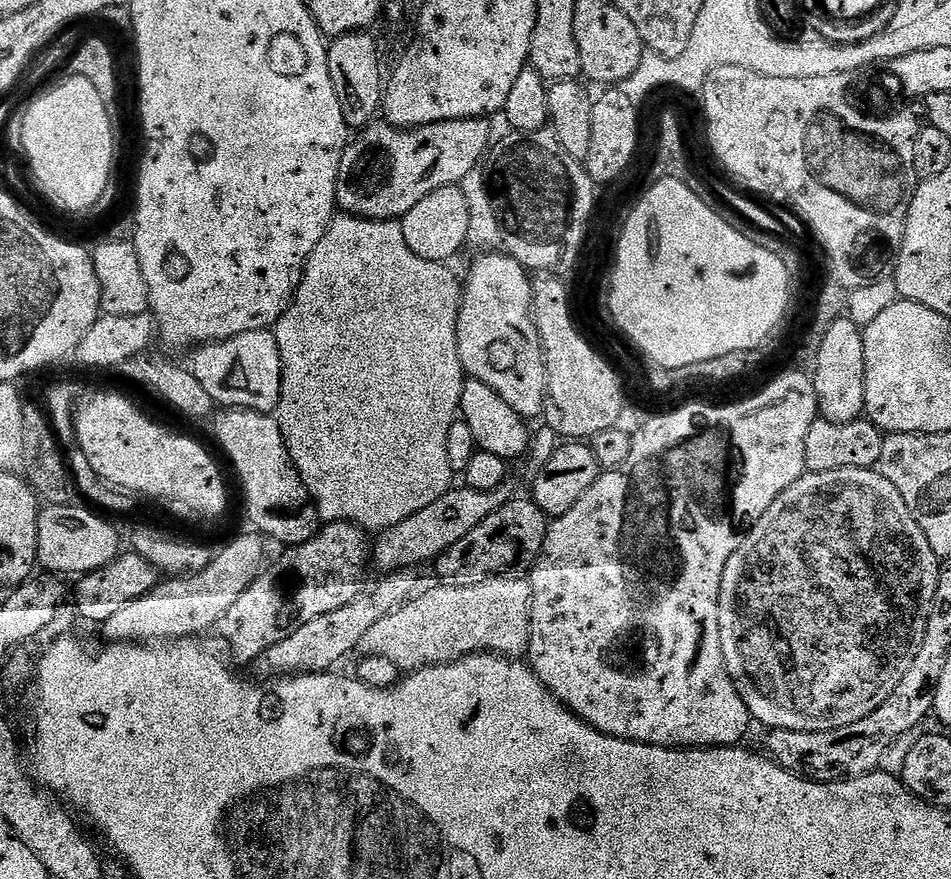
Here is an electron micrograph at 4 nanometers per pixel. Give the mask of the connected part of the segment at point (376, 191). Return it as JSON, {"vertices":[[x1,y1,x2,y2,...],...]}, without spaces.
{"vertices":[[477,118,443,120,421,128,396,128,387,122,369,124,349,139,342,154,336,183,337,209,364,220,399,221,426,194,459,185,470,170,481,167,493,139,487,123,487,119]]}

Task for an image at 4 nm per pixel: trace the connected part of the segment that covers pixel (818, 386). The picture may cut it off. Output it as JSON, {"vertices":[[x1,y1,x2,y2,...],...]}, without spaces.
{"vertices":[[841,318,835,320,826,330,826,338,822,338,822,346,818,350,816,369,810,373,812,385,816,391,816,406,819,415,830,422,846,424,861,419,865,415,866,382,864,381,864,334,861,325,853,320]]}

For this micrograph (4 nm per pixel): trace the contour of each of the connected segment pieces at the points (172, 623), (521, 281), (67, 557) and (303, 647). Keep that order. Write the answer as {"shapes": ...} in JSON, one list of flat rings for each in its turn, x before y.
{"shapes":[[[259,535,240,536,232,540,224,549,213,555,206,570,192,576,168,578,157,583,150,594,129,602,123,610,118,610,114,618,102,625,104,640,126,644,155,645,157,642,191,640,203,637,203,632,211,633,218,618,230,610,230,605,255,582,262,571,265,541]],[[488,250,477,256,460,297,458,354,464,371,490,386,521,418,543,417,548,375,540,331,532,317,533,281,526,269,503,251]],[[75,503,45,507,38,518,38,542,36,558,39,567,45,573,55,574,61,578,79,578,106,566,117,559,122,552,122,536,116,533,112,524,103,520,91,507,75,508]],[[412,570,387,573,372,589,361,591,354,602,342,606,342,610,333,610,331,614,322,614,322,618,314,618,314,622,302,626,295,634,290,634,286,642,278,642,262,657,262,665,268,672,273,672,276,678,289,676,306,676,309,674,324,674,335,666,339,660,344,660,353,651,359,649,362,637,380,621,386,614,394,614,402,605,407,604,417,595,417,573]]]}

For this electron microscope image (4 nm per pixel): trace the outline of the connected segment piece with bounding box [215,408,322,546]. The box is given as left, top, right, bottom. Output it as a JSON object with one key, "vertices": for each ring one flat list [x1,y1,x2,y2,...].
{"vertices":[[234,408,221,411,221,416,215,417,216,436,240,479,240,488,244,491,244,508,248,511,248,520,253,524,255,531,261,537,269,541,277,540,280,546,295,546,306,544,322,527,322,521,315,504,312,503,312,495,306,490,290,454,286,450,286,442,282,438,282,430,278,426,275,415,266,412,251,412,245,408]]}

